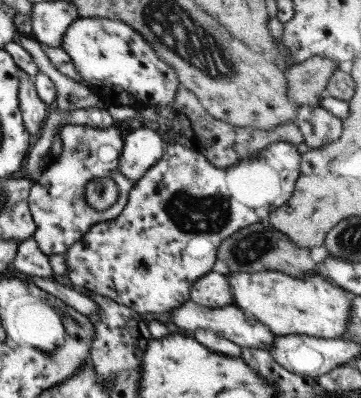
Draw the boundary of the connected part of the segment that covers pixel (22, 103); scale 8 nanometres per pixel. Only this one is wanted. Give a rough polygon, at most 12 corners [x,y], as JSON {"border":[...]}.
{"border":[[18,68],[17,99],[24,128],[36,140],[46,104]]}

